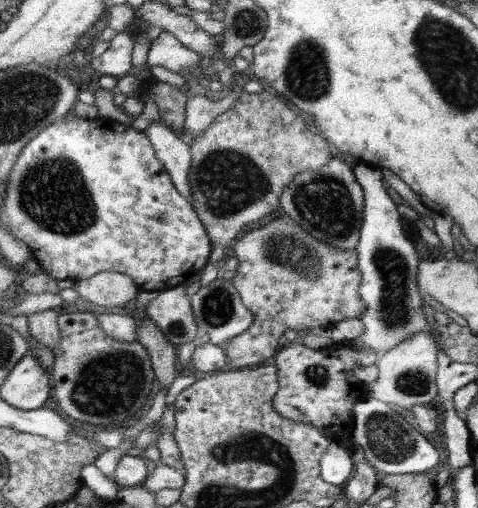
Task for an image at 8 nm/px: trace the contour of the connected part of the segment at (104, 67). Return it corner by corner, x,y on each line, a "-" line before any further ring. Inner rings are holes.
125,30
118,32
109,41
107,50
100,56
90,60
91,72
99,72
102,75
122,77
128,74
132,68
132,53
134,50
133,36

